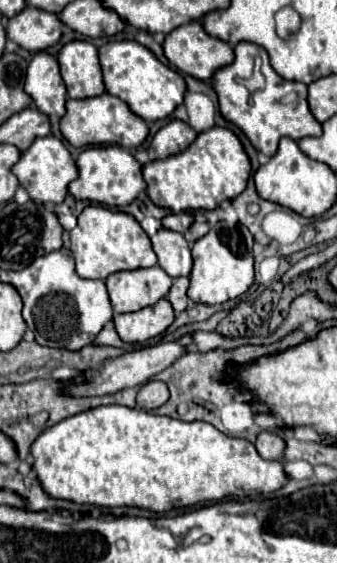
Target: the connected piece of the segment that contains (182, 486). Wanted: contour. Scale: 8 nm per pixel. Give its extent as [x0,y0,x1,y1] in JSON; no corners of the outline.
[31,405,289,513]

